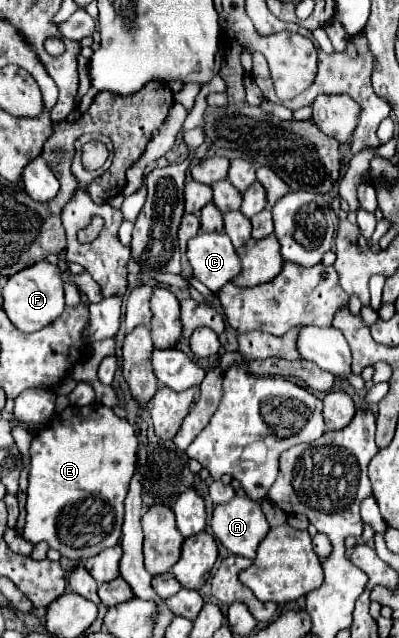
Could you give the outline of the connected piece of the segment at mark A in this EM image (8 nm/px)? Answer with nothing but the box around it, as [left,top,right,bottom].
[211,497,269,559]

